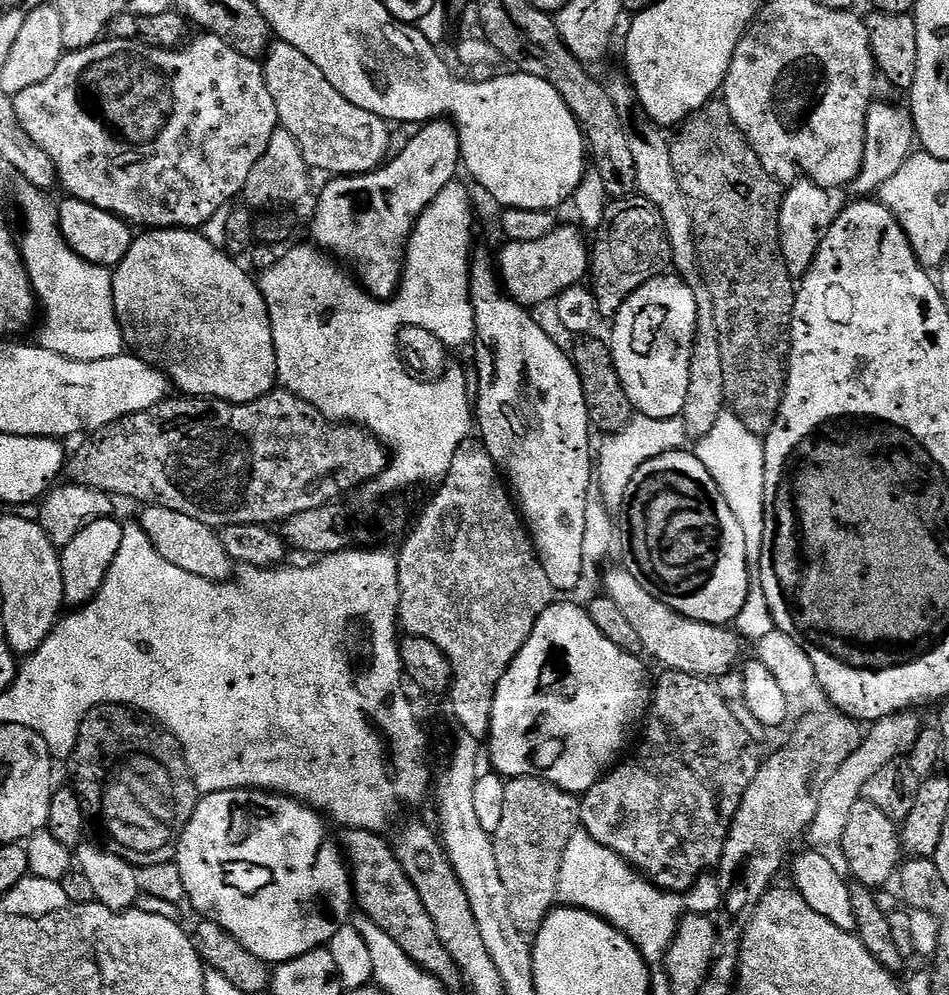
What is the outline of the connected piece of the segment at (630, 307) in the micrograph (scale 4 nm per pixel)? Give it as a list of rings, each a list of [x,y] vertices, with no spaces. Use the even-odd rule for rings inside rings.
[[[676,274],[654,278],[626,298],[613,324],[616,325],[612,328],[610,339],[612,357],[633,409],[651,420],[680,416],[686,406],[686,390],[690,390],[690,350],[696,336],[696,299],[692,289]]]

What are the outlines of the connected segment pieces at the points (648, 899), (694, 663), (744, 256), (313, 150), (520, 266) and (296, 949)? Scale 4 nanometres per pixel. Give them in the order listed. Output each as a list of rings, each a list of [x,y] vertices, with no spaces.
[[[583,830],[573,832],[562,858],[560,871],[561,905],[585,908],[615,926],[640,951],[648,966],[666,964],[667,952],[685,916],[716,914],[720,911],[720,882],[715,875],[705,874],[687,892],[666,892],[651,884],[644,873],[637,872],[614,850],[594,842]]]
[[[627,567],[612,568],[604,576],[603,591],[614,598],[614,603],[622,610],[624,617],[634,626],[638,639],[642,641],[644,652],[652,655],[665,669],[685,672],[691,676],[719,678],[735,669],[741,663],[741,637],[731,627],[718,624],[703,624],[697,620],[687,620],[682,614],[670,610],[654,594],[646,594],[643,586],[628,572]]]
[[[716,98],[704,105],[689,116],[678,131],[671,137],[672,157],[674,158],[674,170],[678,174],[678,182],[688,199],[688,205],[694,218],[694,238],[696,239],[696,253],[700,259],[700,274],[704,278],[710,290],[710,298],[714,302],[714,318],[718,322],[718,346],[722,346],[722,382],[724,383],[724,403],[727,411],[746,426],[755,436],[761,438],[767,436],[778,418],[780,403],[784,397],[784,387],[788,381],[788,354],[792,343],[792,311],[796,301],[797,285],[794,277],[786,266],[786,258],[782,254],[782,242],[780,241],[780,207],[784,201],[785,189],[780,181],[774,179],[758,162],[758,154],[750,146],[750,142],[742,134],[742,130],[734,122],[730,110],[724,105],[723,99]]]
[[[283,42],[273,43],[262,67],[270,98],[274,98],[274,106],[278,106],[279,127],[294,134],[294,142],[298,142],[309,169],[332,172],[328,174],[333,177],[360,176],[364,172],[375,172],[385,163],[389,155],[389,125],[382,117],[370,114],[370,110],[362,110],[342,98],[342,94],[326,82],[326,74],[322,74],[302,50],[294,50],[294,46]]]
[[[561,223],[550,234],[546,234],[546,238],[538,238],[538,242],[508,242],[505,248],[500,252],[500,260],[498,256],[498,275],[502,281],[502,287],[513,300],[517,300],[519,304],[525,306],[533,306],[532,304],[544,304],[555,301],[560,293],[568,288],[573,288],[581,283],[589,275],[590,272],[590,240],[586,235],[583,227],[577,226],[575,223]]]
[[[235,788],[201,795],[174,861],[181,870],[187,903],[192,903],[201,917],[218,922],[254,958],[262,958],[269,966],[290,962],[310,950],[325,947],[349,923],[354,912],[354,893],[341,845],[337,837],[335,840],[328,833],[323,819],[305,801],[278,792]]]

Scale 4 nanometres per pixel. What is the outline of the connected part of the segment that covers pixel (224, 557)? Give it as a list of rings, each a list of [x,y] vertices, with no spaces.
[[[153,504],[145,507],[143,511],[144,513],[138,516],[138,522],[150,538],[154,548],[158,550],[158,554],[162,554],[162,558],[166,558],[166,562],[178,566],[178,570],[186,570],[186,574],[198,574],[198,578],[217,582],[228,582],[233,579],[234,561],[226,550],[226,546],[222,546],[217,529],[206,526],[206,522],[198,522],[198,518],[190,518],[187,514],[178,514],[178,510],[170,510],[166,506]]]

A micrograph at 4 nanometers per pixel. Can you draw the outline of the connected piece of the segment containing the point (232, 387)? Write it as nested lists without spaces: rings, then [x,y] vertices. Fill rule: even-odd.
[[[161,228],[148,230],[145,236],[137,235],[132,241],[126,258],[122,258],[120,264],[115,265],[112,272],[112,289],[114,290],[114,308],[120,328],[124,331],[125,341],[132,344],[141,357],[148,363],[156,365],[173,385],[181,388],[183,395],[188,398],[207,398],[209,400],[225,400],[231,404],[249,404],[258,398],[262,398],[268,392],[277,387],[276,378],[276,351],[274,350],[274,338],[272,337],[272,323],[268,317],[268,307],[264,301],[264,295],[260,293],[259,283],[248,277],[249,269],[243,268],[242,263],[229,256],[224,248],[216,248],[207,238],[196,230],[173,230]]]

